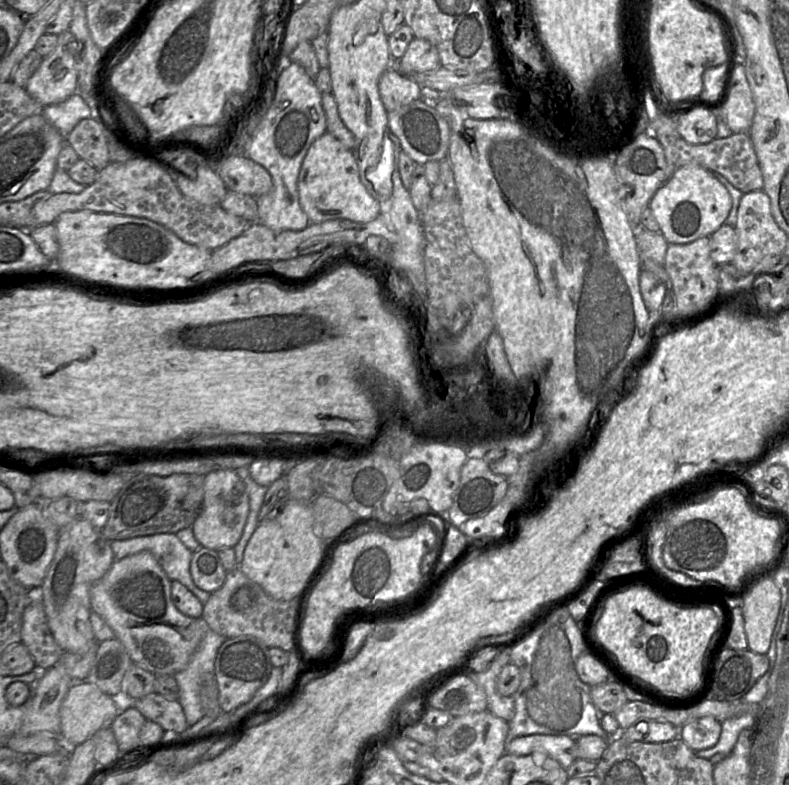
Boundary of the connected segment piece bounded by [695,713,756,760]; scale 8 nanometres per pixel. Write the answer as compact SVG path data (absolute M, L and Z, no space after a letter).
M745 713L739 717L726 719L721 723L721 735L715 746L695 751L696 756L710 760L718 753L729 755L735 747L740 733L751 726L756 721L756 715Z

